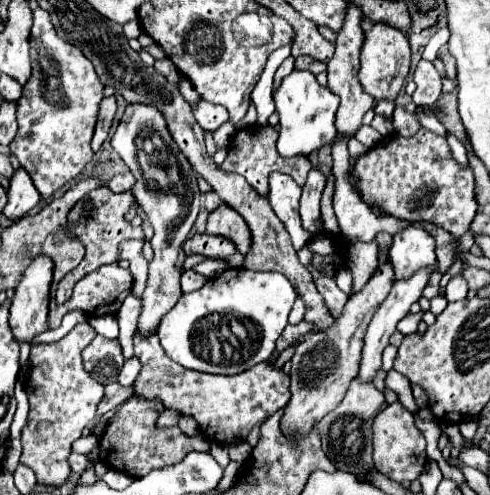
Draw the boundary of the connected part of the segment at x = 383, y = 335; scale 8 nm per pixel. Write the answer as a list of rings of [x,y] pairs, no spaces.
[[[434,265],[432,269],[424,269],[424,273],[416,273],[416,277],[412,277],[412,281],[398,281],[396,285],[392,285],[392,291],[388,293],[388,297],[384,299],[384,303],[380,305],[380,309],[374,313],[372,323],[368,325],[368,331],[366,331],[366,337],[364,337],[364,349],[362,349],[360,371],[358,371],[360,381],[372,381],[374,375],[376,375],[376,371],[382,367],[382,361],[380,361],[380,359],[382,359],[384,347],[388,345],[390,335],[396,331],[398,321],[410,311],[410,305],[420,299],[422,289],[424,289],[424,285],[428,283],[428,277],[430,277],[432,271],[436,271],[436,265]]]

